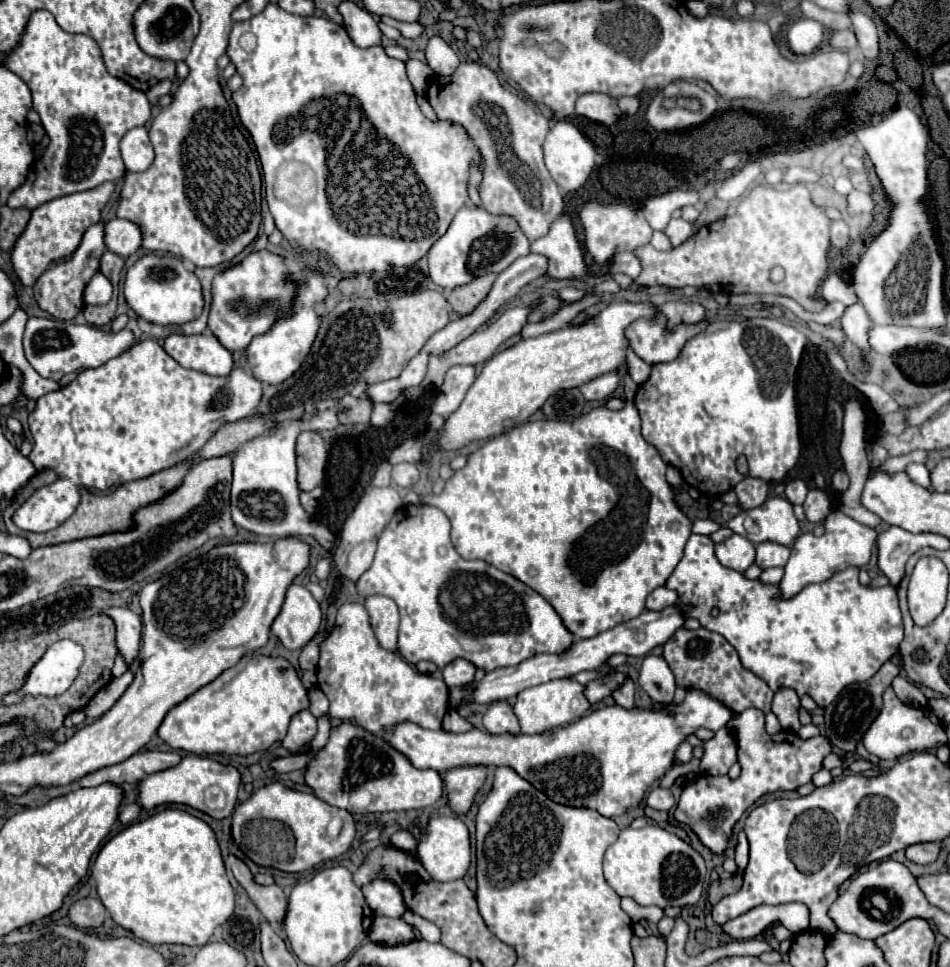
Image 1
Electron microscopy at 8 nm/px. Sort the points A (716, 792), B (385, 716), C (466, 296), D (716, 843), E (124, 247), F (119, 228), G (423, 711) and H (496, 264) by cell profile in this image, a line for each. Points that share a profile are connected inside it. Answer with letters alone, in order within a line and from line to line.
A D
B G
C
E F
H

